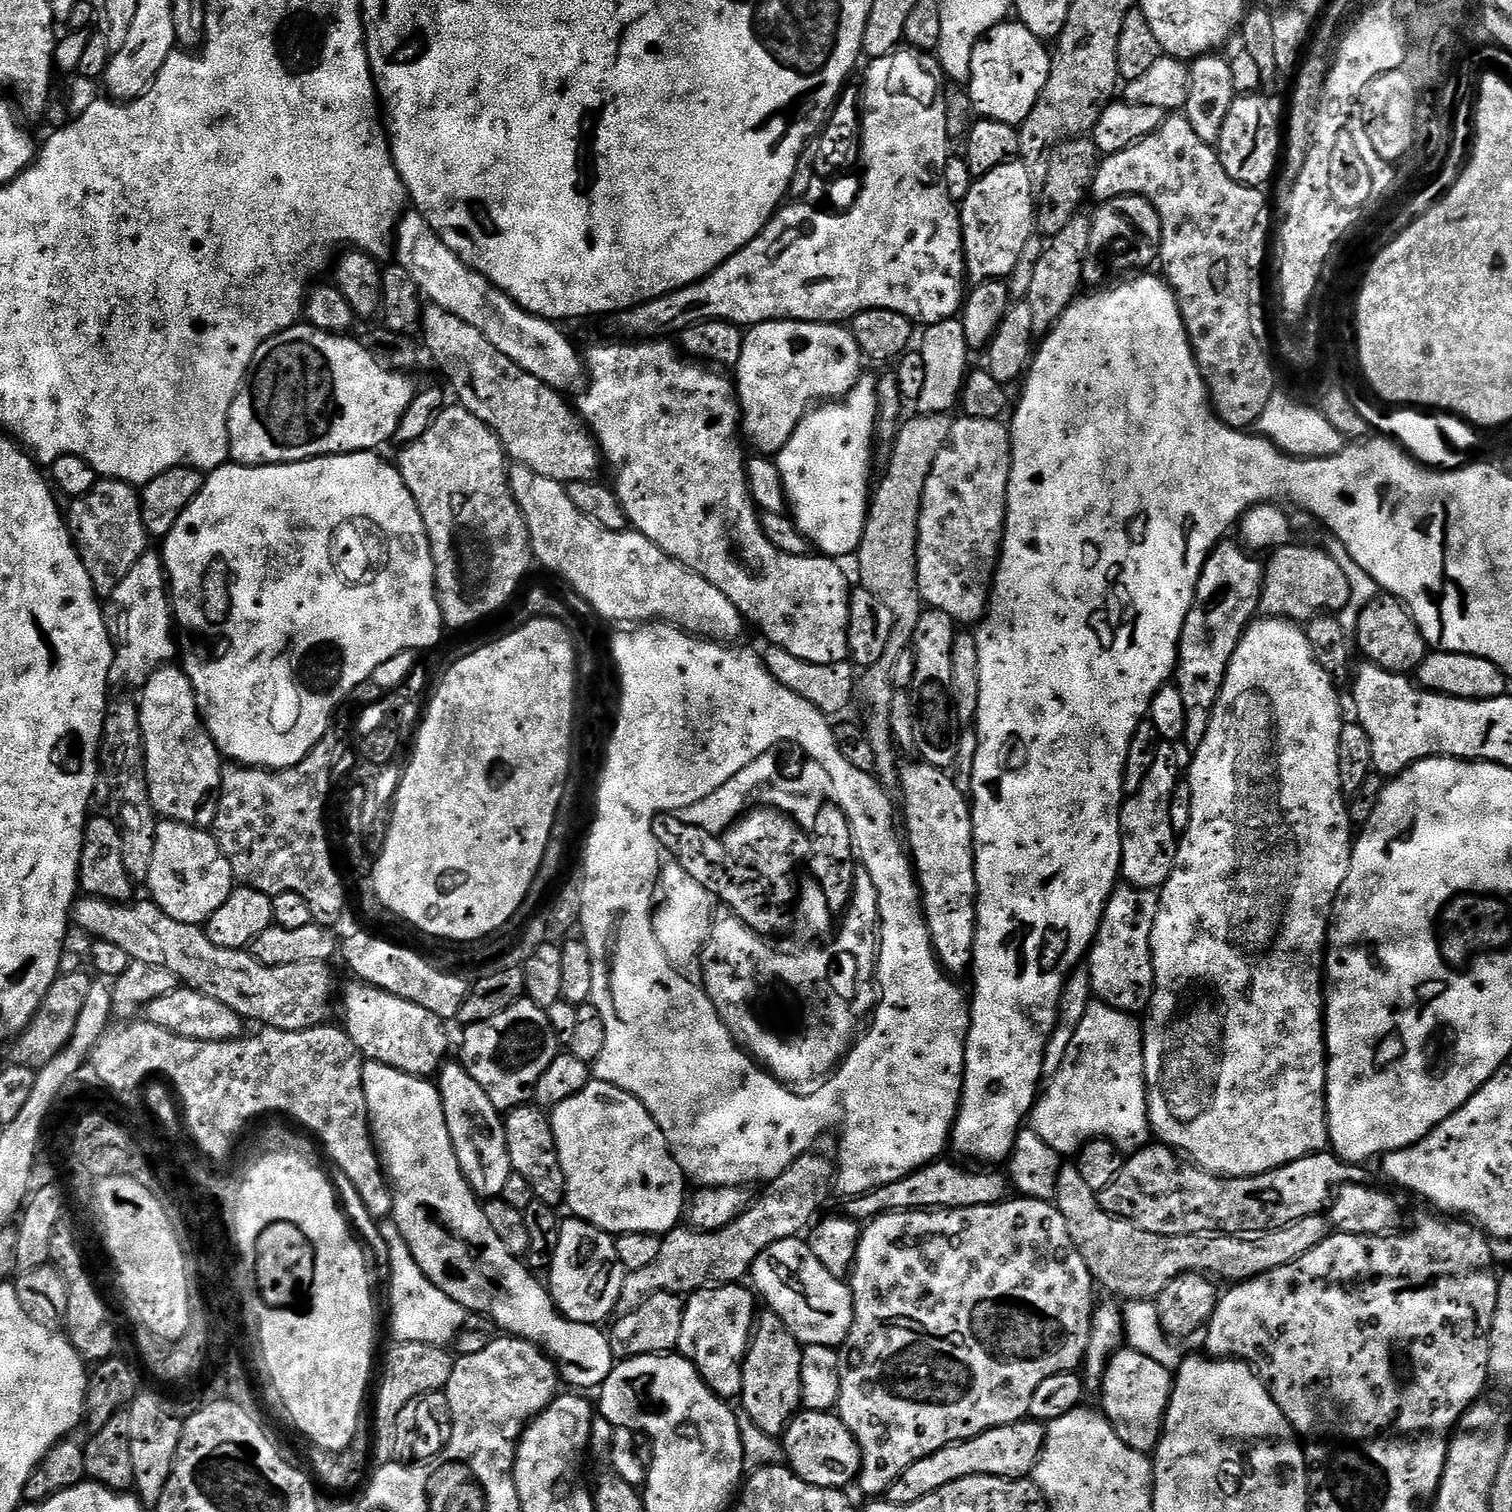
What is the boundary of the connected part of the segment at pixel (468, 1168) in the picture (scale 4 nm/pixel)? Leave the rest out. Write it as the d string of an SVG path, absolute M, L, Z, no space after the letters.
M459 1062L445 1063L438 1073L438 1087L446 1114L446 1126L450 1130L450 1142L466 1182L477 1197L499 1198L502 1186L506 1186L506 1178L510 1178L513 1172L502 1114L494 1102L486 1098L486 1090L482 1090L482 1086L470 1078L464 1065Z

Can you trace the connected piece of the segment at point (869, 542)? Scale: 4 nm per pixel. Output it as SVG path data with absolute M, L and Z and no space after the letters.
M943 412L931 414L913 415L913 420L905 419L896 432L896 439L891 441L890 448L892 453L888 456L888 465L884 468L884 477L880 480L880 485L875 485L868 501L868 517L864 523L864 533L860 547L854 553L854 560L860 563L859 587L870 590L870 594L882 598L883 604L890 609L890 614L894 614L894 630L890 630L890 642L886 646L882 658L874 662L874 666L863 669L858 676L858 700L864 703L864 720L862 727L866 738L870 738L870 746L874 750L876 759L876 771L874 773L877 780L884 789L896 790L900 786L901 763L896 762L896 752L898 745L892 736L890 726L890 702L894 702L894 694L897 689L891 681L891 674L894 671L894 664L901 657L902 652L911 649L914 630L918 630L918 618L922 611L922 601L918 590L918 574L916 573L916 550L918 546L918 518L920 517L920 506L922 504L922 494L926 490L926 478L930 478L930 470L934 468L934 458L948 444L948 439L952 433L953 417Z

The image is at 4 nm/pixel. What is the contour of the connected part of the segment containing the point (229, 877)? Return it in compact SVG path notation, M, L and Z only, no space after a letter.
M161 819L156 825L154 862L146 881L147 895L170 918L187 924L207 924L210 914L230 898L234 877L226 854L211 831Z

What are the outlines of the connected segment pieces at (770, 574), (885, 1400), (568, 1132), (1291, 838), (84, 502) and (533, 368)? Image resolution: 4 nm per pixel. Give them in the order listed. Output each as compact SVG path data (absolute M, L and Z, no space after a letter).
M648 338L643 342L624 342L628 344L596 344L586 354L586 380L588 376L588 389L580 396L580 401L575 401L574 407L581 420L600 450L600 455L612 467L616 475L614 491L622 504L622 510L626 510L626 518L629 525L635 531L641 532L650 542L654 542L664 551L667 556L689 568L691 572L697 572L702 578L706 578L734 606L738 606L740 615L744 617L749 625L757 624L760 632L765 636L769 645L776 645L782 650L789 651L795 658L800 658L810 663L842 663L849 659L848 655L848 597L850 595L850 583L844 577L844 572L839 568L835 559L823 554L809 554L807 556L791 556L778 546L774 546L766 538L766 534L760 525L760 512L752 501L752 491L748 485L748 466L746 463L746 452L740 449L741 441L738 433L741 431L740 401L736 398L736 385L731 379L728 380L723 371L713 370L700 362L689 362L682 358L681 353L675 347L664 344L663 339Z
M1009 1198L1001 1204L970 1206L969 1208L938 1208L922 1212L887 1212L863 1225L856 1247L856 1263L850 1277L854 1322L850 1334L838 1351L840 1354L840 1397L835 1406L840 1420L854 1434L862 1454L858 1486L868 1498L880 1498L888 1487L899 1480L907 1468L922 1458L934 1454L951 1444L961 1444L991 1428L1017 1424L1030 1410L1034 1390L1054 1374L1077 1371L1084 1363L1086 1346L1092 1329L1094 1281L1082 1254L1074 1250L1070 1233L1066 1231L1066 1218L1055 1203L1047 1200Z
M593 1079L578 1094L554 1108L550 1119L558 1146L559 1164L566 1176L565 1203L582 1220L565 1219L561 1223L558 1246L552 1255L552 1267L547 1273L546 1284L552 1301L567 1320L600 1326L608 1315L616 1312L626 1275L622 1262L618 1262L618 1250L612 1236L622 1233L663 1236L677 1227L686 1210L686 1174L673 1159L665 1132L654 1122L644 1104L620 1087Z
M1256 618L1244 630L1244 636L1232 655L1230 666L1226 670L1224 685L1220 691L1218 702L1212 711L1210 726L1206 730L1206 738L1191 753L1192 765L1186 768L1186 783L1190 786L1192 801L1190 802L1190 826L1178 840L1176 861L1170 878L1159 889L1160 909L1157 920L1154 922L1153 932L1150 934L1149 946L1152 948L1152 964L1156 986L1153 990L1152 1000L1146 1009L1146 1017L1142 1024L1144 1034L1144 1081L1148 1087L1148 1127L1151 1135L1161 1144L1175 1148L1191 1160L1198 1168L1213 1172L1215 1176L1257 1176L1283 1164L1294 1162L1298 1158L1311 1156L1313 1152L1322 1152L1329 1147L1328 1143L1328 1111L1324 1101L1324 1087L1328 1073L1328 1054L1324 1046L1324 986L1326 976L1324 973L1324 957L1328 943L1328 929L1332 918L1332 907L1336 904L1336 895L1342 890L1342 882L1346 882L1346 874L1350 874L1352 865L1352 846L1354 843L1354 829L1348 817L1346 797L1340 791L1338 778L1338 738L1342 734L1346 720L1340 717L1340 696L1336 693L1337 681L1314 658L1314 650L1310 650L1308 633L1299 623L1279 618Z
M100 478L90 491L75 497L69 504L72 505L66 508L66 523L72 535L72 545L82 558L82 566L86 566L86 574L90 574L90 582L97 596L107 598L114 590L118 590L118 582L130 574L130 566L134 566L134 562L138 562L138 558L142 558L142 554L150 548L150 537L142 522L140 493L133 485L121 480Z
M415 210L405 211L396 225L394 233L394 260L400 264L418 282L425 301L442 306L450 314L462 318L462 322L474 326L490 342L510 358L522 370L534 374L543 384L550 385L557 390L565 390L576 379L582 376L582 358L576 354L576 348L568 341L568 336L563 332L559 323L544 320L540 316L530 314L519 308L514 301L498 286L494 286L477 272L466 266L442 242L442 238L422 218L422 214Z

